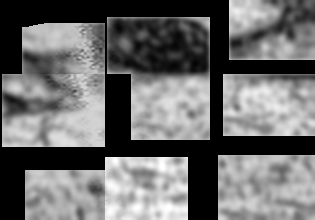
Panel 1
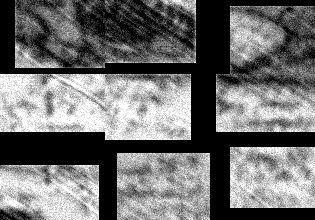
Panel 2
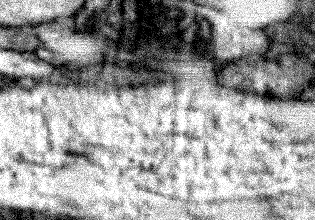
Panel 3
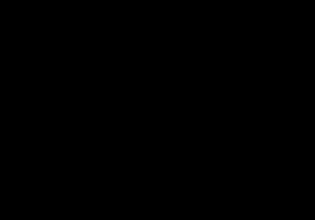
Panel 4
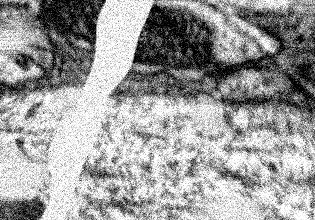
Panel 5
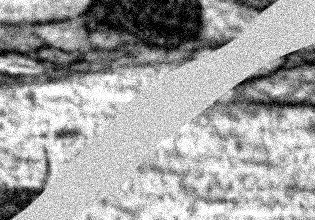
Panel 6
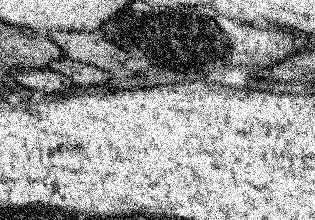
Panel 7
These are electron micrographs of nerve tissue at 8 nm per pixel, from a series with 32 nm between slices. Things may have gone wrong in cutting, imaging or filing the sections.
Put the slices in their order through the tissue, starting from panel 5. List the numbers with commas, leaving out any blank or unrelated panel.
5, 2, 3, 1, 6, 7

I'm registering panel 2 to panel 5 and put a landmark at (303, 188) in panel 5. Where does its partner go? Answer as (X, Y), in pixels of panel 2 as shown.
(296, 156)

